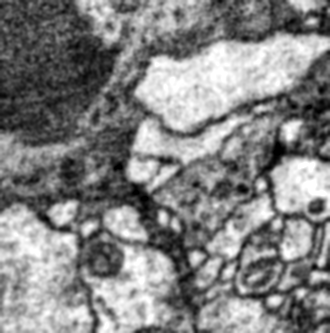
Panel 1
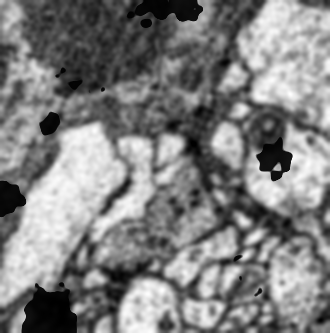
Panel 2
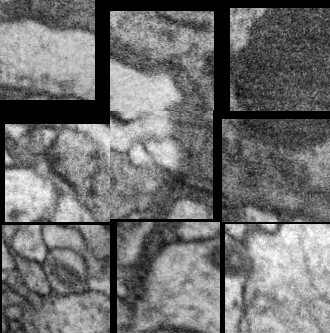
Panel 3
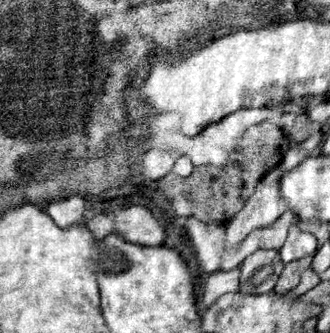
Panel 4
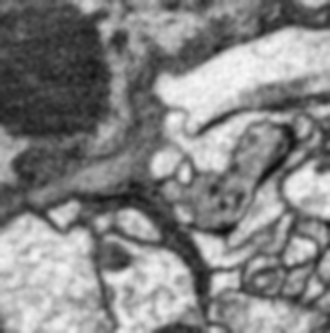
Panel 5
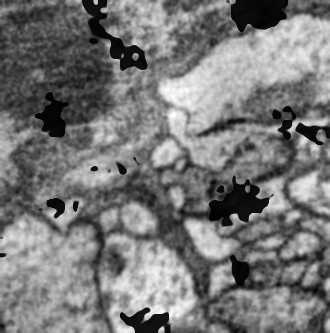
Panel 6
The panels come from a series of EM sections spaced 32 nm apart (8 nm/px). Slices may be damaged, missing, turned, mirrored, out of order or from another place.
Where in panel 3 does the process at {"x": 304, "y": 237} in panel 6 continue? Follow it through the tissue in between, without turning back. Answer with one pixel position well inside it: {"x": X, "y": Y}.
{"x": 27, "y": 243}

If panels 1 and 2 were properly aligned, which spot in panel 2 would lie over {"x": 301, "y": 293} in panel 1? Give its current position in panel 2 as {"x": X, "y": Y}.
{"x": 254, "y": 329}

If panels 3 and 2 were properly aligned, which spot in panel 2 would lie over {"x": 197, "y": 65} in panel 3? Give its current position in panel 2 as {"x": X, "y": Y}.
{"x": 60, "y": 103}

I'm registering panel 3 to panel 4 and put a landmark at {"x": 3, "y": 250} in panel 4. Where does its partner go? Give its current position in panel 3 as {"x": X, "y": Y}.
{"x": 329, "y": 259}

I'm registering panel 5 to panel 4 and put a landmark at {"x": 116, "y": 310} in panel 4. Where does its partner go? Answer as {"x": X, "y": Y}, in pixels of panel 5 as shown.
{"x": 120, "y": 303}

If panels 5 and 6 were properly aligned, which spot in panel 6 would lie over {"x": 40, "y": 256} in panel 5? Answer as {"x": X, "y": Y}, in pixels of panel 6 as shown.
{"x": 38, "y": 259}

